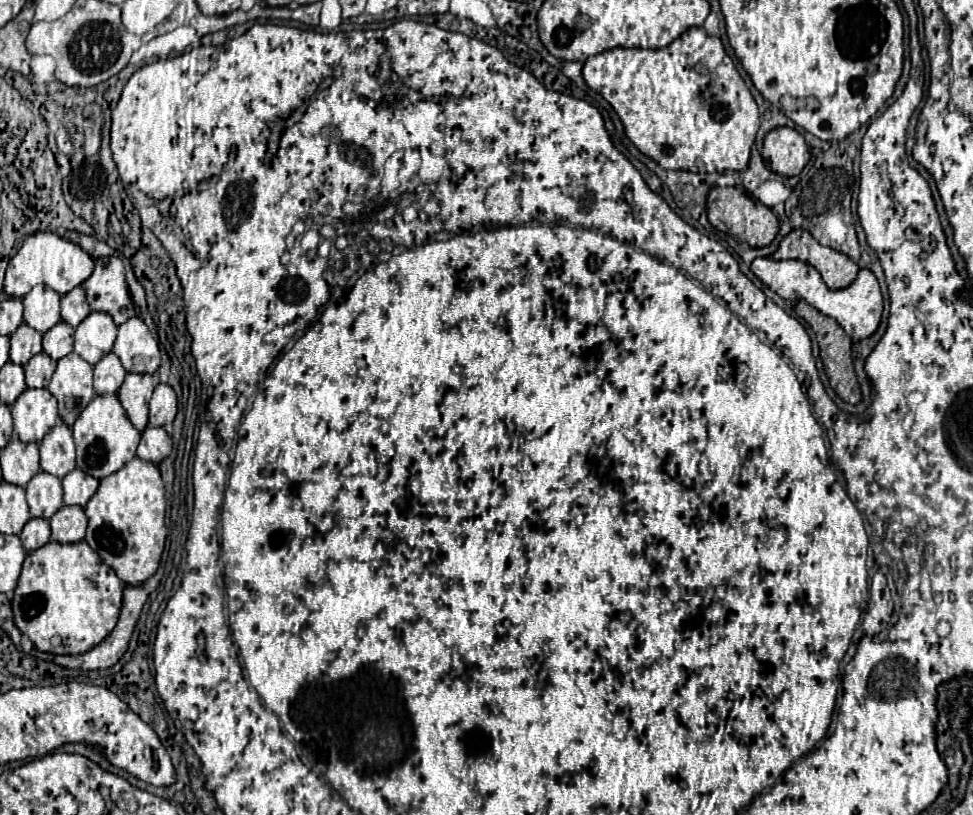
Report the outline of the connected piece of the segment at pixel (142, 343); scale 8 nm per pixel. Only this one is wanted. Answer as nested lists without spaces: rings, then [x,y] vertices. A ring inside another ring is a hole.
[[[134,316],[118,326],[118,338],[112,352],[120,358],[126,372],[156,374],[160,368],[160,350],[146,324]]]

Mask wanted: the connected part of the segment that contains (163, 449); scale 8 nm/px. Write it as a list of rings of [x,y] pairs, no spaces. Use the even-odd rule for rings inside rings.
[[[148,426],[142,432],[142,440],[140,440],[138,452],[136,452],[138,458],[158,466],[162,460],[168,458],[170,452],[172,452],[172,440],[170,440],[170,436],[166,434],[164,428]]]

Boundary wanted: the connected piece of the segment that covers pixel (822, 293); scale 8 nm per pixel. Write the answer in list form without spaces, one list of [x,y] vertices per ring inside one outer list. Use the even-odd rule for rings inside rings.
[[[756,258],[752,262],[752,272],[770,290],[774,290],[780,298],[806,300],[810,306],[814,306],[822,314],[834,318],[854,342],[870,338],[878,330],[878,324],[882,318],[882,294],[880,294],[880,286],[876,282],[876,276],[870,270],[860,270],[856,280],[844,290],[828,290],[828,286],[822,282],[820,272],[814,266],[798,262],[798,260]]]

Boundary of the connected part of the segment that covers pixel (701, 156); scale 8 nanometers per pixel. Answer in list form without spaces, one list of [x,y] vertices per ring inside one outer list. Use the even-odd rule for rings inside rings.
[[[690,28],[670,46],[660,50],[612,48],[584,62],[582,76],[616,110],[626,136],[634,146],[666,170],[690,172],[742,172],[748,168],[750,148],[760,128],[760,113],[748,86],[734,68],[720,38],[706,36],[704,28]]]

